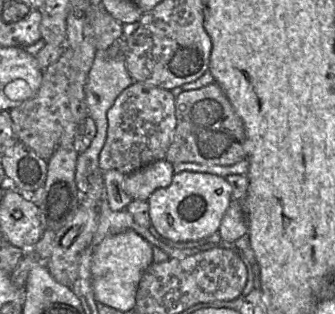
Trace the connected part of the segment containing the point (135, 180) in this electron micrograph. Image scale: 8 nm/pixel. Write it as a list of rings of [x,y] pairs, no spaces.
[[[160,159],[125,175],[123,189],[132,200],[147,201],[156,189],[168,187],[173,175],[172,163]]]

